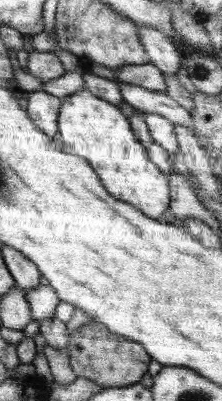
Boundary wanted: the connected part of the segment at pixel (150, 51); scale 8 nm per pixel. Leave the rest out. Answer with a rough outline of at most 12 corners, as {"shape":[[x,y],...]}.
{"shape":[[141,27],[141,42],[165,76],[176,78],[181,60],[161,30]]}

